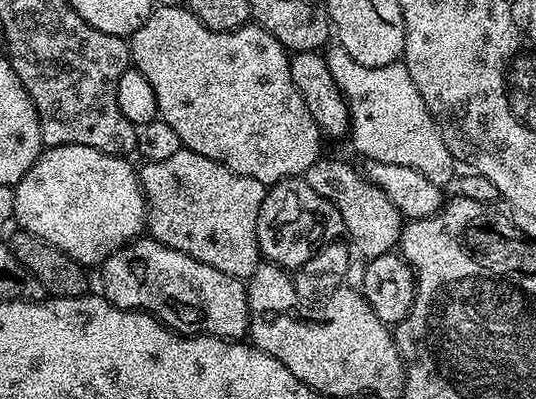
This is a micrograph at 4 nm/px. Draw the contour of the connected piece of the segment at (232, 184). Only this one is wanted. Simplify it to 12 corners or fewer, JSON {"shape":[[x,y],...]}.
{"shape":[[143,162],[149,238],[249,281],[267,184]]}

